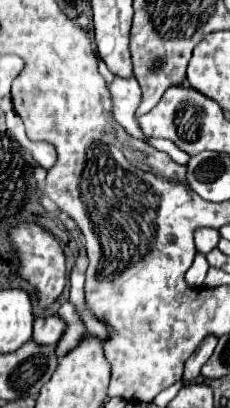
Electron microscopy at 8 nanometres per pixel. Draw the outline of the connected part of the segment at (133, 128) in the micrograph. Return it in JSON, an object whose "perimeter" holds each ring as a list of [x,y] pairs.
{"perimeter":[[[115,76],[111,84],[111,98],[113,98],[113,118],[135,138],[145,140],[141,126],[135,120],[135,112],[141,102],[141,88],[135,78],[119,78]]]}

